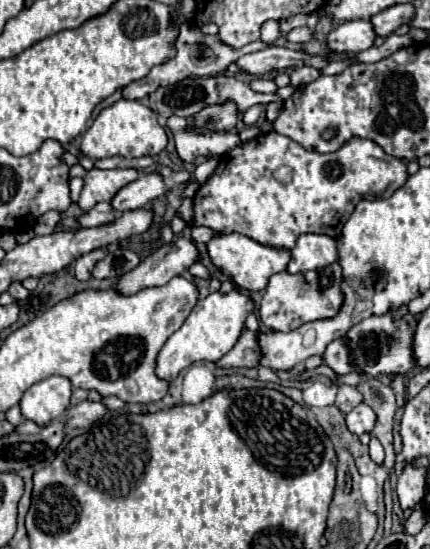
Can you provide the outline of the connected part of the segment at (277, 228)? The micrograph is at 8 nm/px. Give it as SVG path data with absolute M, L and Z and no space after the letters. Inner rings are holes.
M278 132L260 134L254 140L236 146L224 154L214 174L198 188L194 196L194 224L208 226L218 234L244 234L260 244L274 248L292 248L304 232L328 234L338 238L344 222L352 214L360 198L388 198L406 182L406 164L400 158L388 156L376 142L366 138L348 140L336 152L308 152L288 136Z

